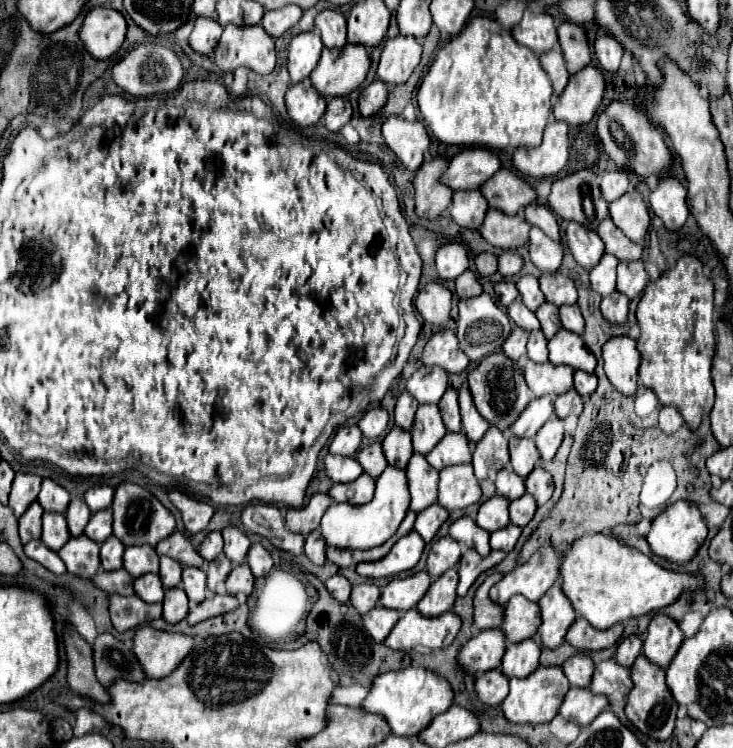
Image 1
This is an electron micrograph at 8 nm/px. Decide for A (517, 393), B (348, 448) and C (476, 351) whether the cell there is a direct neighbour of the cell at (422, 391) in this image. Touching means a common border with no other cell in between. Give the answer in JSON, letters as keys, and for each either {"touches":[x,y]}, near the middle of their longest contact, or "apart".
{"A":"apart","B":"apart","C":"apart"}

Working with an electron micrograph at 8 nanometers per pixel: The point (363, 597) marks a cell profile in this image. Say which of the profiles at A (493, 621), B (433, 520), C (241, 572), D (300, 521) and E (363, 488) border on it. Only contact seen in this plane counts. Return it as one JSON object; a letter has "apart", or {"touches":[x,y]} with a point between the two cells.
{"A":"apart","B":"apart","C":"apart","D":"apart","E":"apart"}

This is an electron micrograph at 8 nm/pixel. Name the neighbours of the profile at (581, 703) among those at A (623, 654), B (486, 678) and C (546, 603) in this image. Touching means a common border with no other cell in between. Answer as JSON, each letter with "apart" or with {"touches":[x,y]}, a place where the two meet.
{"A":"apart","B":"apart","C":"apart"}

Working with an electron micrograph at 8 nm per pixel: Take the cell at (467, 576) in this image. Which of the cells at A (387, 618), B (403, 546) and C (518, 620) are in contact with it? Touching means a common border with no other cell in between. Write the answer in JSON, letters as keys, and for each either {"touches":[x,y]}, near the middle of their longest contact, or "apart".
{"A":"apart","B":"apart","C":"apart"}

